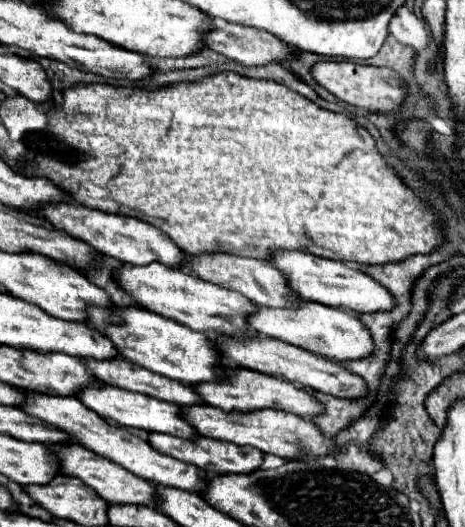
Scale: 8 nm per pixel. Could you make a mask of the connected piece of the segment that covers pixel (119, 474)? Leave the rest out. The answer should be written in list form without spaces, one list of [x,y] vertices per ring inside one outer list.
[[[53,444],[51,446],[53,452],[57,452],[57,456],[61,456],[61,472],[67,476],[75,476],[79,478],[83,484],[87,484],[89,488],[93,488],[103,500],[111,502],[111,504],[153,504],[153,484],[131,474],[129,470],[121,468],[119,464],[79,446],[79,444]]]

